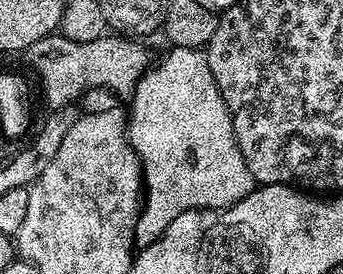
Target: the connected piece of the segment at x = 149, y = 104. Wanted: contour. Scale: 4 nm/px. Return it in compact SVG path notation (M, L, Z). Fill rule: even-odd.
M172 47L170 51L171 53L159 65L156 63L154 66L148 67L147 73L139 79L139 84L130 97L130 100L132 100L131 112L129 111L127 122L127 139L131 141L132 148L135 149L135 153L139 156L139 163L143 165L143 182L145 185L145 199L142 201L139 221L135 227L135 242L139 248L157 242L157 238L161 238L161 234L165 234L165 230L169 230L173 218L178 218L179 215L198 208L229 208L232 204L241 202L241 198L248 196L257 187L254 178L249 174L249 166L245 166L245 158L237 146L237 138L233 134L231 115L221 98L221 90L213 78L213 70L209 70L206 51L197 48L177 47Z

